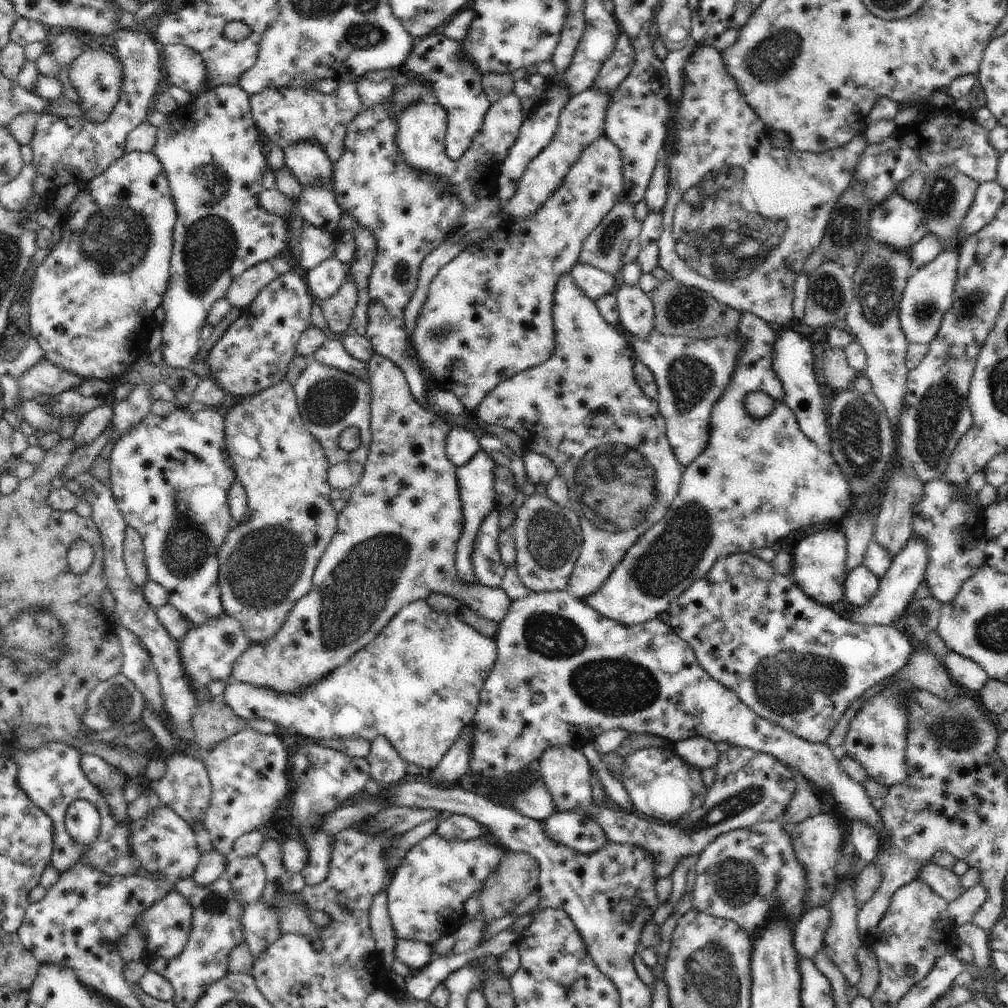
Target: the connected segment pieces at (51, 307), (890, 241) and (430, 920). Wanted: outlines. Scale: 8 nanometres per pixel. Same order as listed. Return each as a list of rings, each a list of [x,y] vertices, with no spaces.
[[[125,152],[102,174],[95,176],[88,184],[81,186],[74,200],[72,200],[68,208],[61,214],[62,238],[50,250],[49,254],[42,261],[42,264],[39,264],[28,296],[31,336],[38,341],[44,353],[43,357],[46,360],[49,360],[52,364],[61,366],[64,370],[78,375],[83,379],[116,382],[120,381],[121,377],[131,369],[131,366],[142,355],[147,353],[147,344],[150,341],[151,334],[159,327],[154,312],[163,301],[163,294],[171,277],[170,263],[173,253],[173,228],[176,219],[177,212],[170,185],[168,184],[164,167],[157,160],[154,153]]]
[[[894,191],[883,203],[877,204],[871,212],[869,231],[876,242],[888,245],[897,253],[910,253],[911,248],[928,232],[923,226],[923,208],[916,201],[908,200],[904,194]]]
[[[434,832],[415,844],[406,853],[398,868],[395,868],[386,891],[387,915],[392,921],[395,938],[404,941],[424,941],[433,946],[444,934],[453,934],[454,930],[461,927],[464,903],[471,894],[480,892],[486,877],[498,866],[506,851],[506,848],[502,848],[496,842],[496,836],[492,838],[490,834],[467,841],[449,841]]]

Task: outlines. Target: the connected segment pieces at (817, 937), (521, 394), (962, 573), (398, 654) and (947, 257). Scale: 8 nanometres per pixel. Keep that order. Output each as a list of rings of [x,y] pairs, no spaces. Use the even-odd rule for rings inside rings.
[[[816,907],[801,916],[794,925],[793,945],[798,955],[813,959],[814,955],[825,946],[825,934],[831,924],[831,910]]]
[[[571,274],[562,276],[558,281],[553,299],[553,323],[555,330],[554,352],[546,362],[520,371],[511,379],[498,384],[479,404],[477,414],[480,420],[484,420],[486,424],[497,424],[499,427],[504,427],[518,433],[518,436],[521,436],[525,440],[526,450],[547,456],[557,468],[557,474],[568,482],[569,507],[572,508],[575,514],[580,518],[583,543],[565,591],[575,599],[584,601],[586,597],[600,590],[600,587],[608,580],[614,568],[620,564],[623,556],[638,538],[640,538],[640,535],[645,533],[650,527],[653,527],[654,524],[666,514],[666,511],[670,508],[670,505],[674,502],[678,494],[683,469],[674,454],[673,448],[670,446],[667,437],[667,424],[665,423],[665,418],[660,414],[657,400],[652,400],[649,396],[646,396],[645,392],[642,392],[642,389],[636,384],[633,369],[636,358],[634,357],[634,350],[632,346],[630,346],[627,334],[619,327],[611,325],[602,318],[597,304],[593,300],[590,300],[589,297],[576,286]]]
[[[944,479],[924,484],[915,504],[911,520],[912,537],[926,539],[930,546],[924,581],[931,596],[944,604],[954,600],[962,585],[985,564],[989,539],[985,535],[984,507],[969,503],[954,485]]]
[[[417,600],[404,606],[369,645],[357,650],[342,666],[339,666],[329,675],[326,675],[323,680],[319,681],[316,685],[311,685],[307,689],[303,689],[301,693],[283,695],[282,693],[274,692],[271,688],[233,681],[232,684],[225,686],[225,690],[219,699],[232,708],[234,714],[237,714],[244,720],[253,721],[257,718],[268,719],[275,722],[278,726],[284,726],[284,728],[294,727],[298,734],[304,734],[304,736],[308,736],[308,738],[316,738],[319,742],[322,739],[337,738],[365,738],[372,742],[378,735],[384,735],[390,740],[404,760],[407,760],[409,764],[416,763],[420,768],[426,769],[428,773],[438,766],[438,763],[442,760],[442,757],[447,754],[448,750],[450,750],[450,747],[454,744],[454,741],[458,738],[462,729],[466,725],[471,724],[471,720],[474,718],[479,704],[480,691],[488,675],[492,672],[496,659],[497,642],[494,637],[487,637],[479,633],[472,625],[464,622],[460,616],[458,616],[458,613],[449,614],[446,612],[438,612],[432,609],[425,600]]]
[[[959,248],[946,250],[907,280],[899,304],[899,321],[906,338],[914,344],[930,344],[941,327],[943,316],[953,303]]]

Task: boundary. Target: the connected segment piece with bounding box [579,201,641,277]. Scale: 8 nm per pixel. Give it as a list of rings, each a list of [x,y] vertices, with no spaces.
[[[619,201],[614,208],[602,219],[602,222],[584,240],[579,262],[593,266],[598,270],[610,273],[613,277],[622,269],[622,242],[632,240],[641,233],[641,222],[634,217],[634,207]]]

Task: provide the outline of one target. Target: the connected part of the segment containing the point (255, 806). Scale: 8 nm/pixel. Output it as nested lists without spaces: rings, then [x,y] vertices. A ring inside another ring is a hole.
[[[247,727],[206,753],[203,763],[209,774],[212,794],[203,825],[213,848],[226,857],[226,862],[233,856],[234,841],[270,822],[282,802],[291,796],[290,757],[276,733],[262,734]]]

